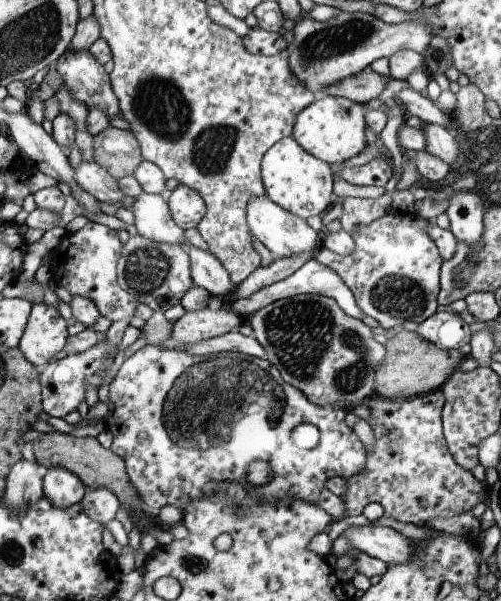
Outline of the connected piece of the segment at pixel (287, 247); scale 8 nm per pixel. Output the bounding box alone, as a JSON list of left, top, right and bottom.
[247,194,320,259]

